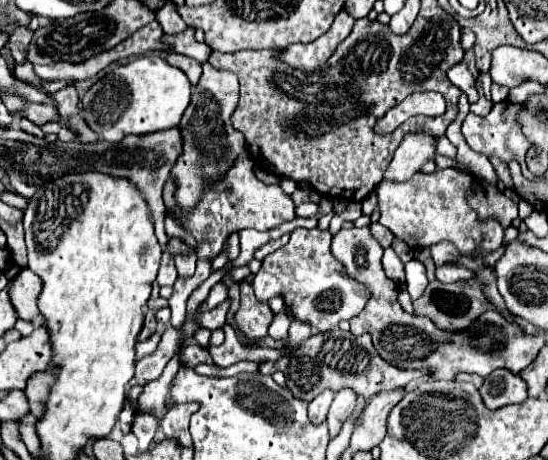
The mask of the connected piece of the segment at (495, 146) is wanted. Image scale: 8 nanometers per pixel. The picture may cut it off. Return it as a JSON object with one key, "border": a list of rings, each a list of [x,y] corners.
{"border":[[[502,101],[502,103],[494,103],[492,111],[486,115],[486,117],[478,117],[474,113],[470,113],[466,119],[464,119],[464,125],[462,125],[462,133],[464,133],[464,139],[466,143],[470,145],[470,149],[474,149],[476,153],[482,153],[486,157],[498,157],[500,161],[504,163],[510,163],[510,161],[518,161],[522,165],[522,171],[524,175],[530,175],[530,171],[526,171],[526,151],[530,149],[530,141],[524,137],[522,133],[522,125],[518,121],[518,113],[522,111],[524,107],[522,105],[516,105],[516,103],[510,103],[510,101]]]}

